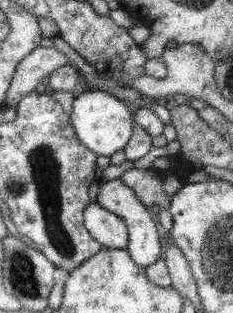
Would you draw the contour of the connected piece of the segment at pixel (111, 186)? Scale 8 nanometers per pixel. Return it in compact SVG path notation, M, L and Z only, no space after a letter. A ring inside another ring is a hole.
M119 178L106 180L97 189L95 202L122 219L124 226L127 227L127 252L130 254L133 262L140 266L148 267L148 265L152 265L158 260L160 241L158 241L156 225L150 219L148 211L144 209L144 204L140 205L141 201L135 196L135 192L129 186L124 185Z

